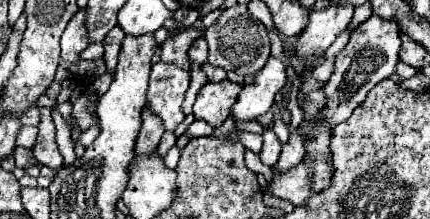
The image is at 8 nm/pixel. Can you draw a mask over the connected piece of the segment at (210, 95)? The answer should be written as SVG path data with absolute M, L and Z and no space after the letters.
M220 81L220 83L206 83L194 103L194 119L206 121L212 127L222 125L230 117L230 109L240 93L240 85L232 81Z

